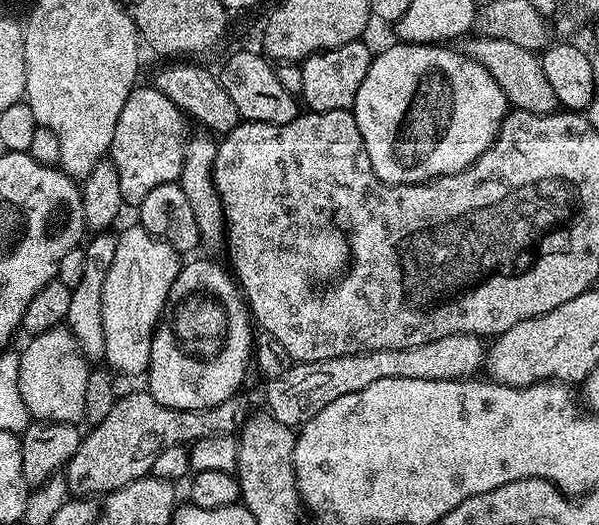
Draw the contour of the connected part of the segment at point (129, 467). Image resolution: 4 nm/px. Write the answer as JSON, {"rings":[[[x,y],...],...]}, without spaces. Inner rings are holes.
{"rings":[[[146,389],[120,394],[105,421],[83,435],[77,453],[67,462],[67,490],[75,497],[103,497],[151,474],[153,461],[165,449],[190,445],[209,435],[235,435],[247,422],[249,412],[242,397],[226,399],[209,409],[169,409]]]}

